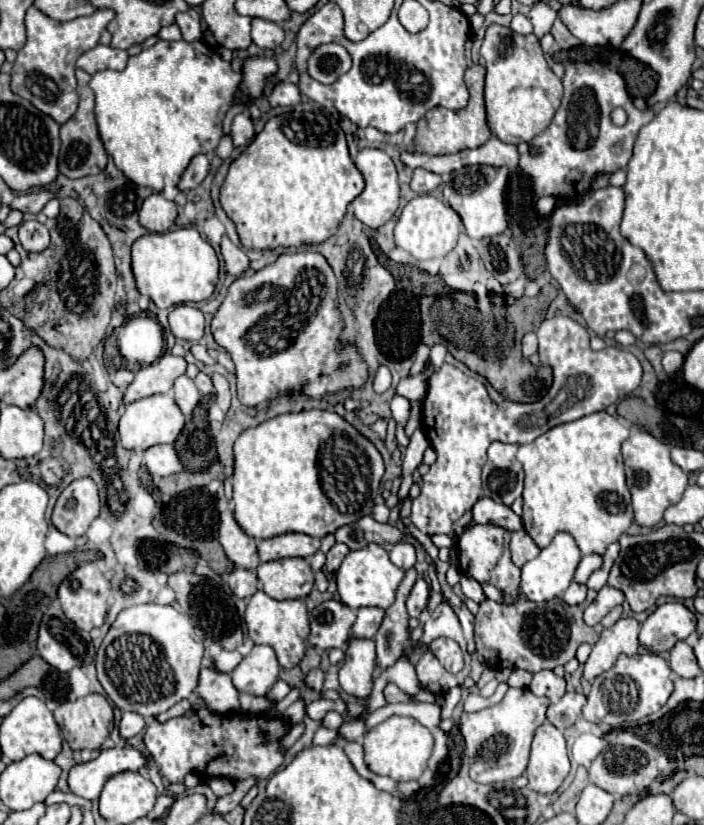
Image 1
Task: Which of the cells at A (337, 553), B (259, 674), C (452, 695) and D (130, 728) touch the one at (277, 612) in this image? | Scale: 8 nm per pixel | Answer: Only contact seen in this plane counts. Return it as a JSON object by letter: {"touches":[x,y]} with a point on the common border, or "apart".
{"A":"apart","B":{"touches":[273,649]},"C":"apart","D":"apart"}

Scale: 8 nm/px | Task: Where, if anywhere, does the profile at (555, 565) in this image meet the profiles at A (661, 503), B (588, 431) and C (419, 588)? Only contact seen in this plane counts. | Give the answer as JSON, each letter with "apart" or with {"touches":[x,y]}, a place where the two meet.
{"A":"apart","B":{"touches":[571,537]},"C":"apart"}

